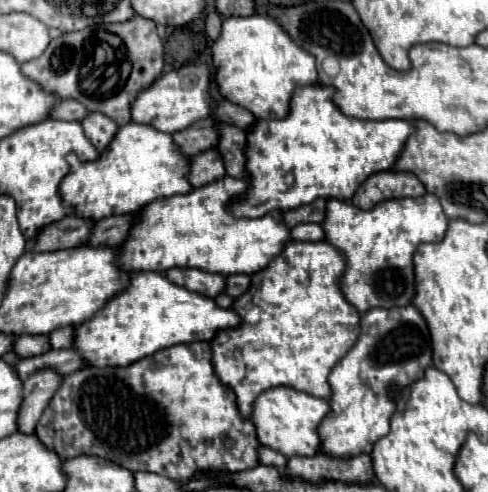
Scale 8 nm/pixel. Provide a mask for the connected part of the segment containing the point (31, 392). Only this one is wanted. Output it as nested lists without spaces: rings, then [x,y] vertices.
[[[47,369],[37,371],[23,383],[23,403],[21,411],[17,415],[17,429],[25,435],[31,435],[35,431],[35,425],[47,407],[49,399],[55,395],[57,387],[61,383],[61,375]]]

